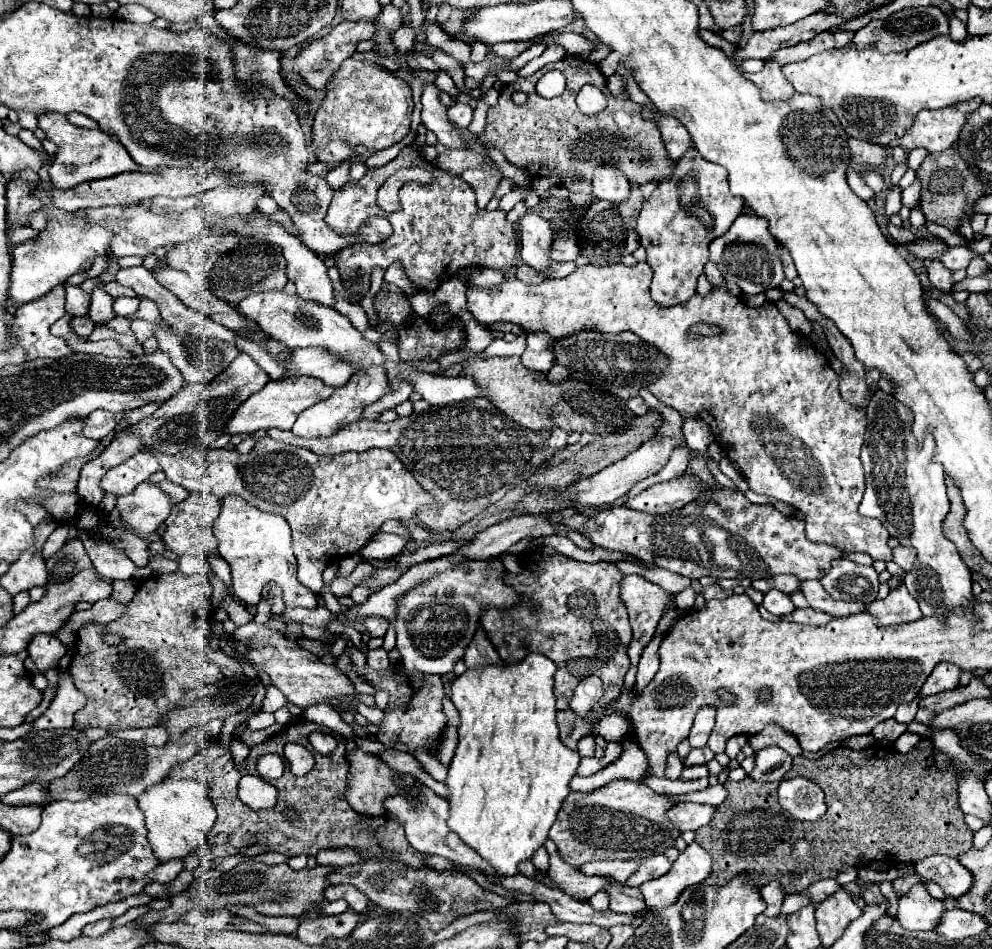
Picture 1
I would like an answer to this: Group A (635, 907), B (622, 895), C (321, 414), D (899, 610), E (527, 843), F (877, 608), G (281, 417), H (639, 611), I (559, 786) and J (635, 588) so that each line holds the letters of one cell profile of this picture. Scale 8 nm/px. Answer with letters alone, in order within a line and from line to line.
A B
C
D F
E I
G
H J

